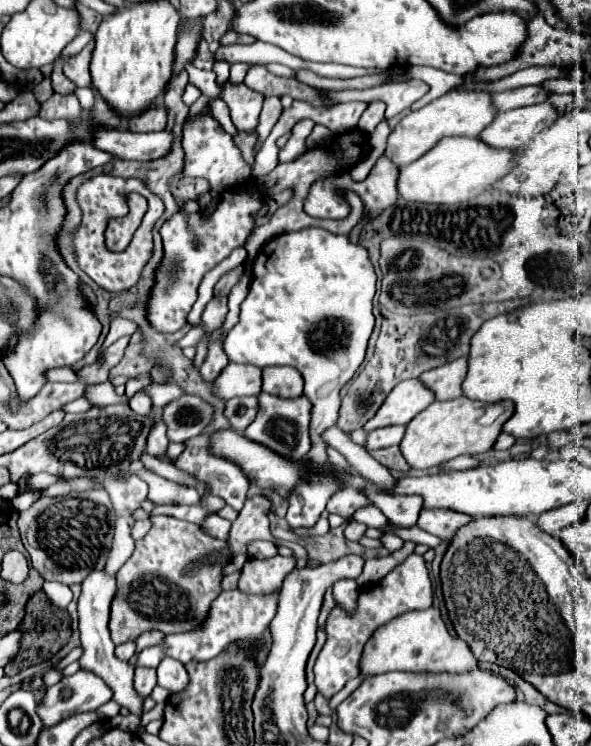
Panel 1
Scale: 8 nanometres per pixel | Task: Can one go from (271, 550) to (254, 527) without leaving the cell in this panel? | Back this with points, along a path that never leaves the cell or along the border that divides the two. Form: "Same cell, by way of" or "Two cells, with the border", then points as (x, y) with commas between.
Two cells, with the border (246, 554), (247, 545), (253, 541), (261, 540), (270, 541), (273, 543), (277, 542)

